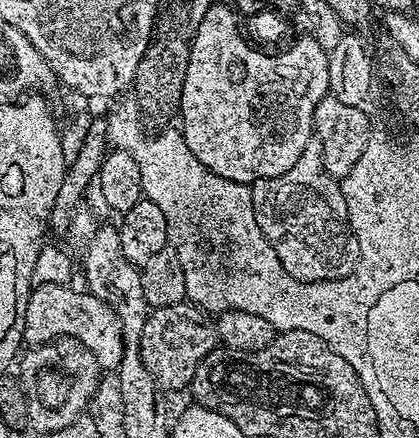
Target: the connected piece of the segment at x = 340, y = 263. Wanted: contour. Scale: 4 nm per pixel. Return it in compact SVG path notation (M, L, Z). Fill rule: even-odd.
M315 134L286 174L258 180L251 189L252 209L258 226L272 243L284 269L295 280L341 280L356 268L360 246L348 222L346 198L337 177L330 175L322 162L322 142Z

